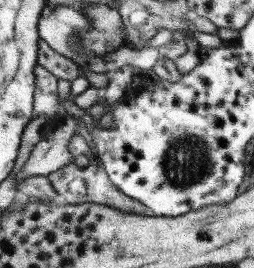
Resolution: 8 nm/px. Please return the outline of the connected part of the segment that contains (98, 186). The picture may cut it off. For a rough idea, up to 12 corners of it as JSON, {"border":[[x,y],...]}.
{"border":[[97,156],[52,172],[68,204],[99,203],[152,215],[110,181]]}

